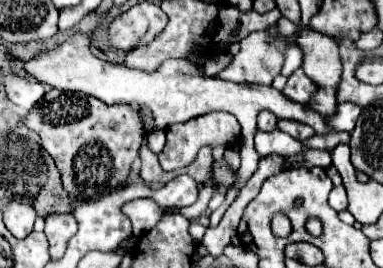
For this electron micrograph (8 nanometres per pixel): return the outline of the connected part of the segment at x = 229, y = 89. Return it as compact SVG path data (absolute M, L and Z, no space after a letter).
M75 33L67 41L63 41L59 47L49 49L49 51L39 51L33 59L29 59L23 65L23 69L27 71L27 75L35 77L39 83L51 85L61 91L93 95L109 105L115 105L115 103L137 105L143 111L151 111L151 115L159 127L167 127L173 123L185 123L193 117L199 117L199 115L205 115L211 111L227 111L227 113L235 115L241 125L241 135L245 141L241 147L241 167L237 173L237 187L227 193L233 199L237 197L239 189L251 177L251 173L257 169L257 163L259 163L259 155L253 153L253 135L255 135L259 111L269 109L271 113L277 115L277 119L293 119L293 121L307 123L315 129L317 135L326 135L329 132L325 120L317 111L305 109L299 103L291 103L281 91L277 91L273 87L231 83L231 81L223 81L219 77L207 77L207 75L203 75L203 69L199 63L187 61L187 59L169 59L155 73L129 69L125 65L113 65L113 63L97 59L91 53L89 45L93 39L93 33Z

